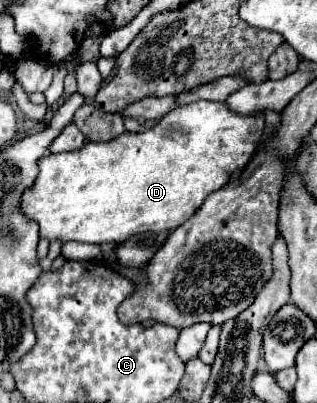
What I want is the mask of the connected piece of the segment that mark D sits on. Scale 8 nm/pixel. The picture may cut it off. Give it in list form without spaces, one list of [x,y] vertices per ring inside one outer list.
[[[196,101],[172,109],[162,121],[142,133],[124,133],[112,141],[96,143],[86,141],[82,149],[46,155],[40,159],[38,179],[32,189],[24,191],[22,211],[38,221],[40,237],[54,241],[80,241],[80,243],[106,243],[126,241],[136,233],[158,233],[182,225],[194,211],[206,201],[212,191],[222,189],[234,171],[242,171],[244,165],[256,153],[262,139],[266,119],[264,115],[240,115],[224,101]]]

